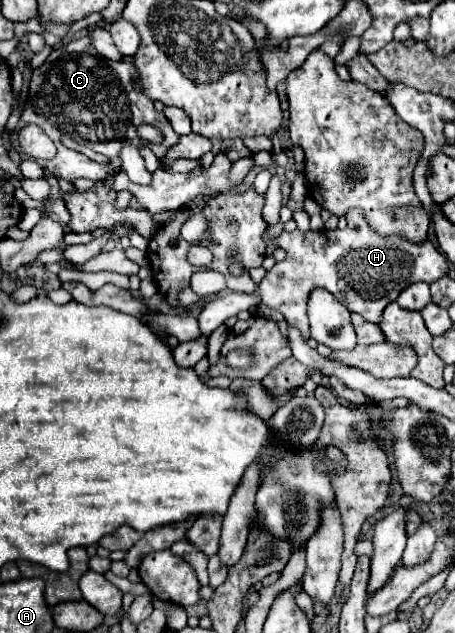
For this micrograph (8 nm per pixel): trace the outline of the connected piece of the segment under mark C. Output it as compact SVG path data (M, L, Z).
M89 37L53 49L47 61L33 71L21 123L35 123L47 133L57 133L57 137L69 135L77 143L107 155L111 161L117 157L123 145L141 145L137 127L143 123L153 125L163 133L163 143L157 145L163 151L169 151L169 147L173 147L173 143L179 139L165 115L155 111L153 101L145 99L141 91L133 91L133 65L125 61L115 63L101 57Z

